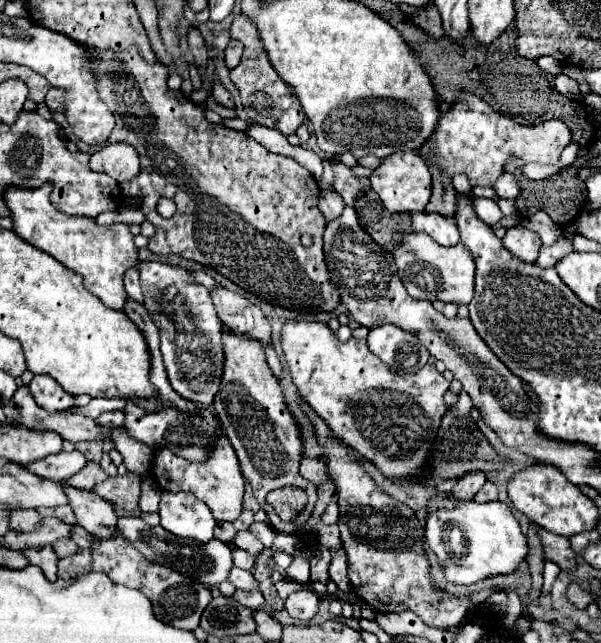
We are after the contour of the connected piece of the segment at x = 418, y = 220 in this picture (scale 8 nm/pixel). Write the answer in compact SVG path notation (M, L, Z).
M413 212L413 232L427 232L441 246L455 246L459 242L459 230L453 218L441 214Z

